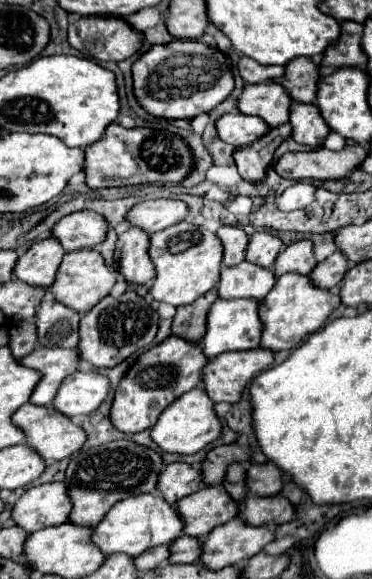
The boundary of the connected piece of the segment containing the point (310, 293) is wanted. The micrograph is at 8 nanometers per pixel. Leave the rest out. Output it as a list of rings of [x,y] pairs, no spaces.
[[[285,273],[277,279],[271,293],[259,303],[259,315],[263,317],[263,337],[261,347],[281,351],[281,349],[297,349],[307,335],[319,331],[327,317],[341,305],[341,297],[329,289],[321,289],[313,285],[309,275]]]

